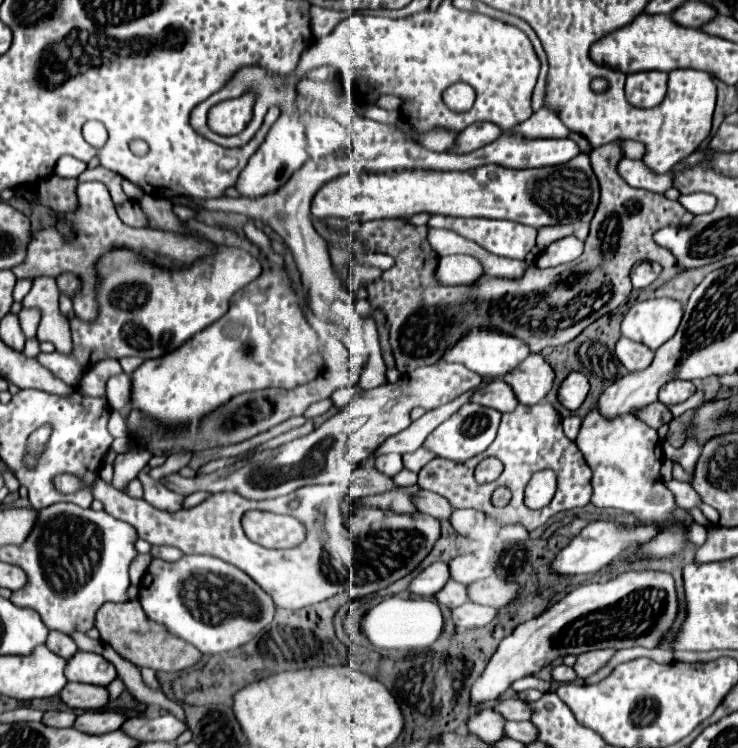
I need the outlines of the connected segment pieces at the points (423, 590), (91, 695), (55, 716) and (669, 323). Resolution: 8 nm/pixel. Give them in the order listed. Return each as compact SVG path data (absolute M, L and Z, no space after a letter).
M436 562L422 570L410 584L410 592L416 596L426 596L432 598L436 592L444 588L444 584L450 580L450 568L446 562Z
M68 682L60 692L60 696L70 708L78 710L100 710L110 700L108 690L104 686L88 686L76 682Z
M50 710L44 714L44 724L54 726L54 728L70 728L76 722L76 712L66 710L66 712L58 712L58 710Z
M670 298L636 302L622 320L622 334L634 342L658 350L674 336L682 320L682 306Z

